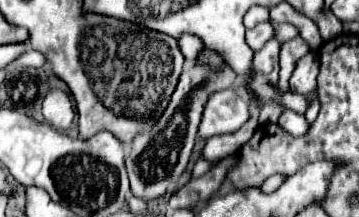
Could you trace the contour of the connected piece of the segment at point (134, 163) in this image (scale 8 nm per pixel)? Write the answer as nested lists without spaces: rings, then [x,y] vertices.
[[[228,65],[226,71],[222,71],[222,75],[214,75],[214,71],[206,71],[206,67],[188,67],[182,71],[178,87],[172,93],[168,107],[162,111],[162,115],[158,115],[152,129],[142,131],[134,137],[130,145],[130,153],[126,155],[126,169],[128,169],[128,179],[134,197],[156,199],[162,197],[172,185],[178,183],[182,171],[188,165],[208,95],[232,87],[234,83],[236,83],[236,75]]]

